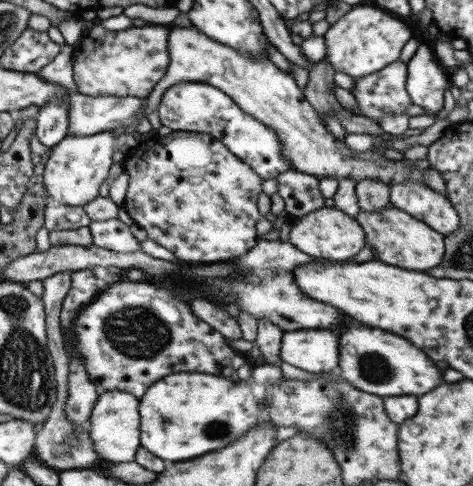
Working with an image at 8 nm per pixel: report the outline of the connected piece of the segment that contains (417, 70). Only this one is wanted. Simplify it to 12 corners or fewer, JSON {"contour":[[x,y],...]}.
{"contour":[[420,44],[407,62],[406,92],[436,116],[450,74]]}

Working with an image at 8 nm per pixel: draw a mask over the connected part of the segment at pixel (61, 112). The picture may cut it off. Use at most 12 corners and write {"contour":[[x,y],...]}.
{"contour":[[69,98],[42,106],[36,136],[52,149],[68,134]]}

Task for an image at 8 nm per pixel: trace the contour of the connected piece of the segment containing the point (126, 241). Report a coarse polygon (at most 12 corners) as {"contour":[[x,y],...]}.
{"contour":[[118,218],[92,221],[92,244],[117,253],[141,250]]}

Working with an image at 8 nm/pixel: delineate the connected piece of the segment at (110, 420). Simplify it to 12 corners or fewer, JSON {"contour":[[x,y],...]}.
{"contour":[[99,395],[88,421],[94,450],[114,464],[141,447],[139,399]]}

